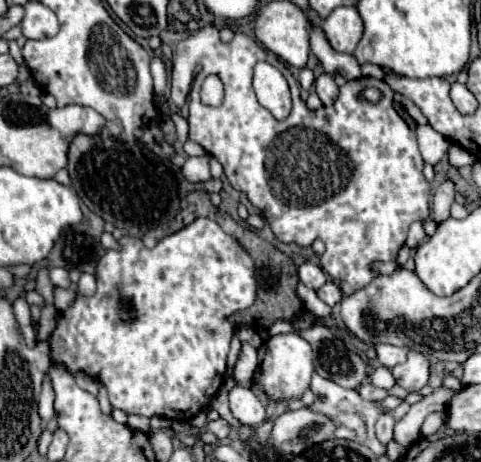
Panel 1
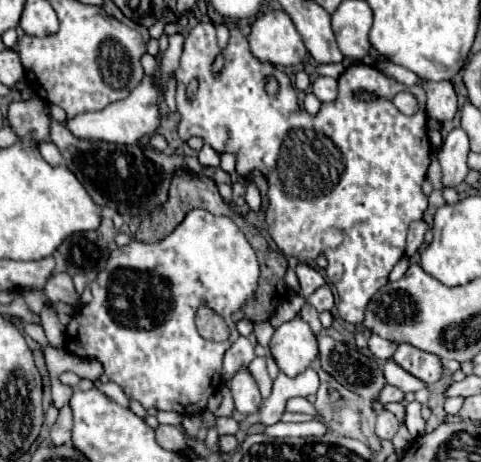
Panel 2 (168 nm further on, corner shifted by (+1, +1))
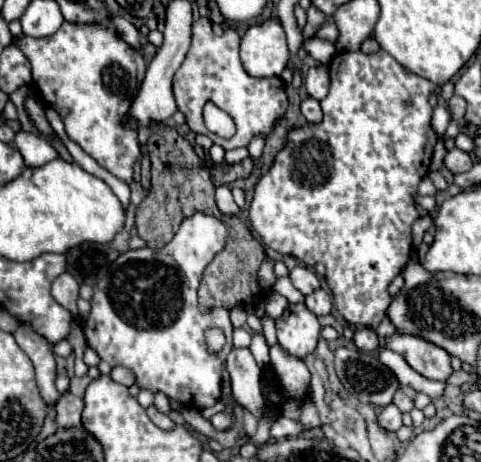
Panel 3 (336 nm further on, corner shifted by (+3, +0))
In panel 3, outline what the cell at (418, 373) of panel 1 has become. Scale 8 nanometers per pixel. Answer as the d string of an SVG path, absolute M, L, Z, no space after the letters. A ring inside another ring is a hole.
M395 333L387 339L387 347L399 353L417 373L421 373L427 379L447 381L447 377L453 373L449 353L421 337Z

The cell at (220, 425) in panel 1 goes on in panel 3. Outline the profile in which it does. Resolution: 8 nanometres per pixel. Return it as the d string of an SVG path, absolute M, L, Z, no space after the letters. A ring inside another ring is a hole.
M221 411L221 413L217 413L217 415L211 417L211 423L213 423L215 429L219 429L219 431L227 431L227 429L233 425L233 417L231 417L231 413Z

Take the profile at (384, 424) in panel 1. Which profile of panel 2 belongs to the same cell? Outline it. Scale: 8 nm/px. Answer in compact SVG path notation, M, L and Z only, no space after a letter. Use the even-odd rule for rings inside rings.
M383 410L383 412L377 416L377 436L379 436L381 440L391 440L397 430L399 430L399 420L397 420L391 412Z

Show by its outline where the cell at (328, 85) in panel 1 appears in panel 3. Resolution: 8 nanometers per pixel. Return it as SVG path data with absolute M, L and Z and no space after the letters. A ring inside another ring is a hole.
M325 65L309 69L305 75L305 89L313 99L321 101L329 93L329 69Z

